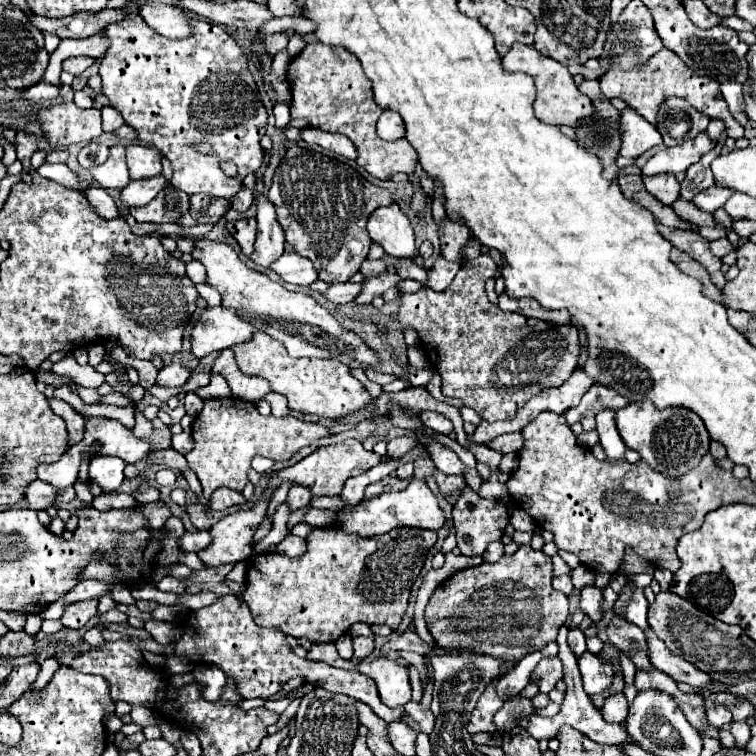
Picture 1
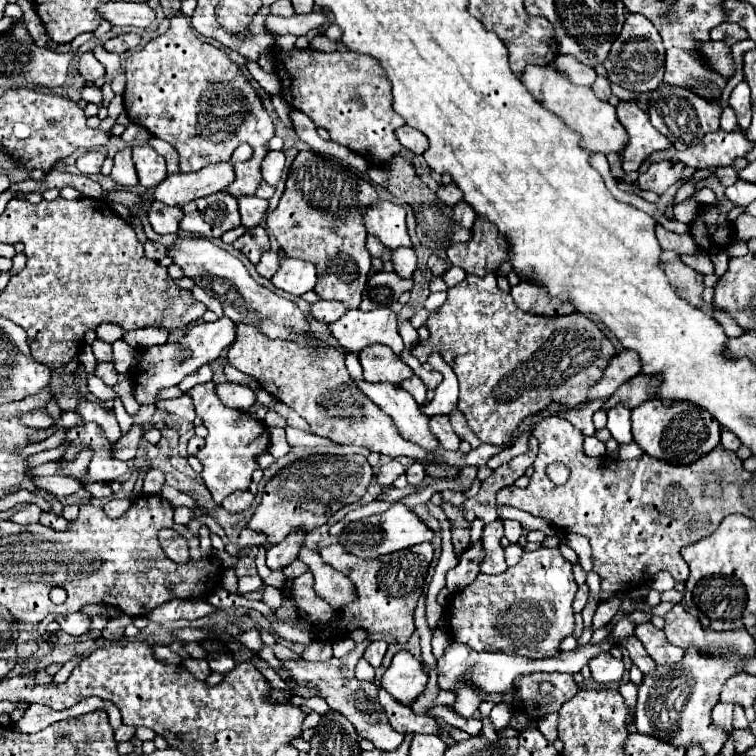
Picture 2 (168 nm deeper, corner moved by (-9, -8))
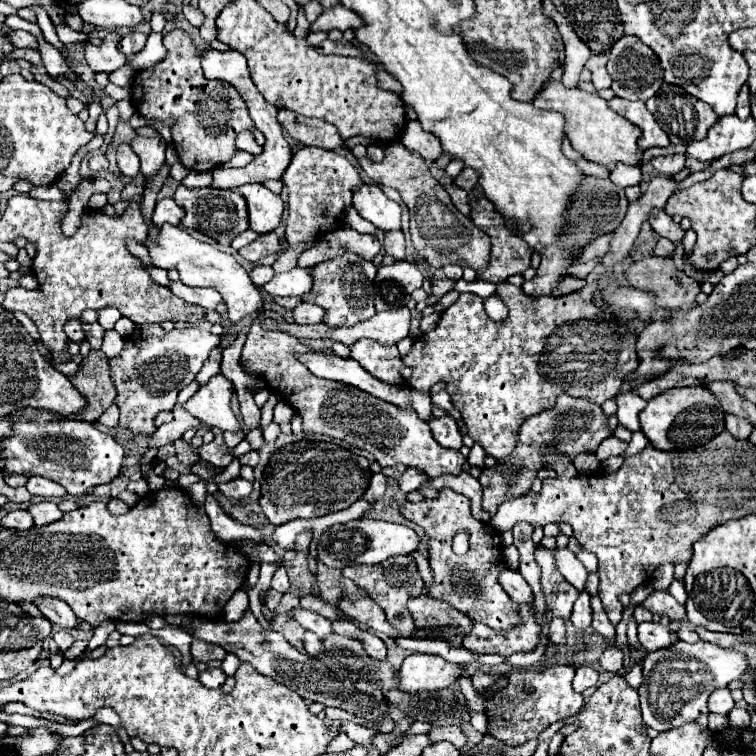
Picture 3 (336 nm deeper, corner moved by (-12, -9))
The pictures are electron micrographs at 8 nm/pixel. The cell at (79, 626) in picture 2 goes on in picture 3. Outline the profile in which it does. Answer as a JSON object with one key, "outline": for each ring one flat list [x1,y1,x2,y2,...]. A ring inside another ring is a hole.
{"outline":[[38,596,34,604,44,614,44,618,48,618,52,624,58,624,62,628,76,628,78,618,62,600,50,596]]}

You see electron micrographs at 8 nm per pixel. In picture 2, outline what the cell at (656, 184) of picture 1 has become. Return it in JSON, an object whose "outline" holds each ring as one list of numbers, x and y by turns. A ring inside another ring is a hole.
{"outline":[[659,161,651,165,647,173,639,175,637,185,643,191,653,191,657,195,663,195,671,185,681,181,681,171,683,171,681,163,671,165,669,161]]}

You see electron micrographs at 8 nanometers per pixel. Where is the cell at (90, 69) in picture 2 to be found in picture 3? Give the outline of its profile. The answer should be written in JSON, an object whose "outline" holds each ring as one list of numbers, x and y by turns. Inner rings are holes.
{"outline":[[110,32,100,46,86,46,86,62,94,72,114,72,126,64,126,56,118,50,120,38,120,34]]}

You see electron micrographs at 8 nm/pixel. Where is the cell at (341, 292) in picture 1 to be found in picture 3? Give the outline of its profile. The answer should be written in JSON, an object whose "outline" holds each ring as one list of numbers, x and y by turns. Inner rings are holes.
{"outline":[[300,302,300,304,292,310,292,316,294,316,296,324,320,324,320,322,322,322,322,316,324,316,324,310,320,310,320,308,314,306,314,304]]}

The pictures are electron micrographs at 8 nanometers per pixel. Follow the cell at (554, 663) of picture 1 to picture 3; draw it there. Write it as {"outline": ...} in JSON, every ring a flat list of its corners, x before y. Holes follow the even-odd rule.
{"outline":[[552,666,542,672,538,670,512,670,512,674,486,674,476,672,470,680,478,694,486,694,494,688,494,684,506,676,510,682,506,688,496,690,492,696,486,696,486,716,488,716,488,734,496,736,508,746,522,746,532,738,538,738,550,724,564,720,568,716,574,716,582,704,584,698,574,692,572,680,574,680,574,668,572,666],[522,684,532,684,534,692,524,692]]}

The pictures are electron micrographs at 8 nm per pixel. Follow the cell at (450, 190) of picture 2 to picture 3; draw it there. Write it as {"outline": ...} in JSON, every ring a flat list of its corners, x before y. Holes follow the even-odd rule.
{"outline":[[464,168,456,178,454,178,454,184,458,184,460,188,464,188,466,192,470,192,476,184,478,184,478,178,480,178,480,172,474,172,474,168]]}

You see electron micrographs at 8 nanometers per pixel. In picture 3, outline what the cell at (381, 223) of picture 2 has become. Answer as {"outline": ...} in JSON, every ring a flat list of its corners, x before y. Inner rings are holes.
{"outline":[[362,184,352,192,352,206,380,230,400,230,402,208,376,184]]}

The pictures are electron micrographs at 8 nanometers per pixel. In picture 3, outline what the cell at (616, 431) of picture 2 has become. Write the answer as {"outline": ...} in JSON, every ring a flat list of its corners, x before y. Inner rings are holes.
{"outline":[[626,392,626,394,618,394,616,396,618,402,618,420,620,424,624,424,630,432,638,432,640,430,640,422,638,422,638,414,640,410,644,410,644,406,648,404,646,400,642,400,638,394,634,392]]}

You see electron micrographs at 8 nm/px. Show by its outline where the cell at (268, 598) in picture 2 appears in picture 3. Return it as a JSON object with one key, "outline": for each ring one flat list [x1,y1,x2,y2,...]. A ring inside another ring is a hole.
{"outline":[[296,608,290,612,306,630,312,630,318,638,324,638,326,634,332,632,332,622,326,620,324,616,316,614,316,612,306,612,302,608]]}

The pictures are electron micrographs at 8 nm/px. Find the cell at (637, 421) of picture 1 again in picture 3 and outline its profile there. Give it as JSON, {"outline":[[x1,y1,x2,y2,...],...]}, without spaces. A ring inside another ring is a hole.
{"outline":[[704,386,670,388,660,396,654,396,640,412,642,432,650,444,658,450,688,450,712,440,712,436,724,430,724,408,716,396]]}

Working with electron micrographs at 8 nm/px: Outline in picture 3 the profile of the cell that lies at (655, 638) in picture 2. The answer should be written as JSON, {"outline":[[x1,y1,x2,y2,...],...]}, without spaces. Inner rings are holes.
{"outline":[[642,622,638,624,638,642,646,652,654,652,672,644,670,630,658,622]]}

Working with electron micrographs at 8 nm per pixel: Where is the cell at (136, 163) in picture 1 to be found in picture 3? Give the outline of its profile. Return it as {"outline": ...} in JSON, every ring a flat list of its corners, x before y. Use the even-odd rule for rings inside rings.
{"outline":[[136,136,130,142,130,146,138,154,138,158,140,158,140,170,144,172,144,176,154,174,166,162,166,158,164,158,166,142,160,136,154,136,154,138]]}

